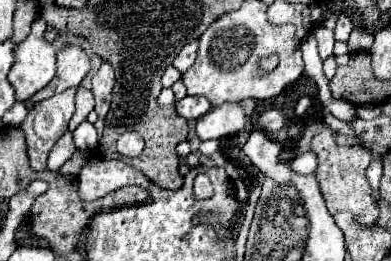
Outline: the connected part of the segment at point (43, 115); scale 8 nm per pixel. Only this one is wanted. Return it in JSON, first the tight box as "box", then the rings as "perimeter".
{"box":[21,88,77,172],"perimeter":[[[69,88],[63,94],[35,104],[21,124],[29,146],[29,164],[35,172],[47,168],[51,148],[67,132],[67,124],[75,112],[75,92],[77,88]]]}

